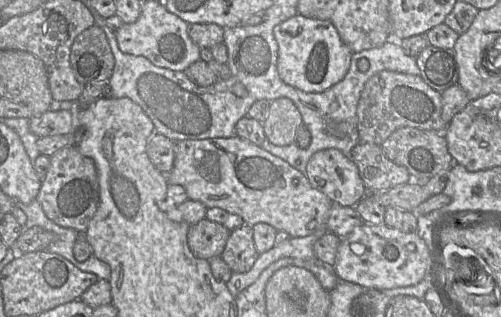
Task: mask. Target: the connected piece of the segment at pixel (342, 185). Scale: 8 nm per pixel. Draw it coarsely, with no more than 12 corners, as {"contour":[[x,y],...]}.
{"contour":[[335,148],[315,152],[306,177],[340,206],[366,195],[358,167]]}

